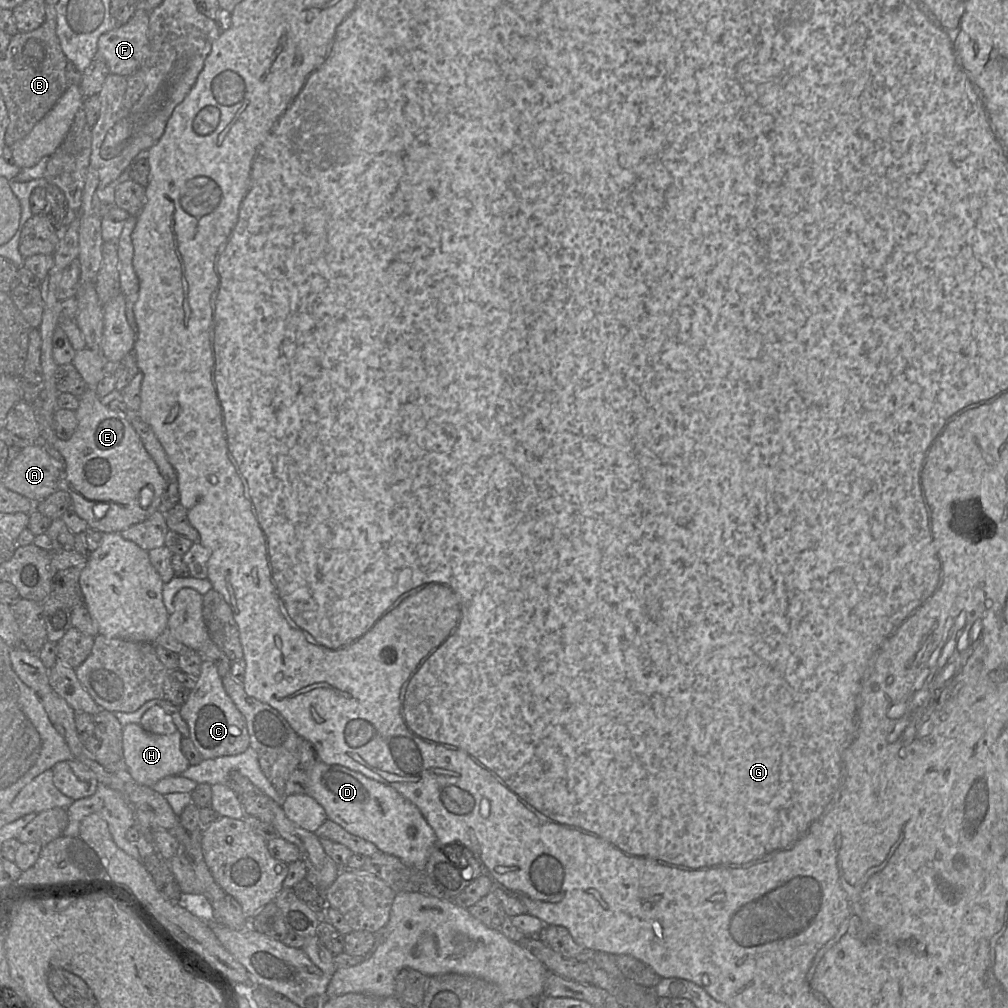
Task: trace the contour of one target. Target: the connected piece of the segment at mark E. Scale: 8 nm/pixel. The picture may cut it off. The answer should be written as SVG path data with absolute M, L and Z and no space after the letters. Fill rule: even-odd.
M88 388L79 397L79 406L75 411L77 428L70 439L59 439L52 426L52 418L40 417L41 443L51 445L60 452L64 459L61 487L72 499L72 509L85 520L91 529L103 533L121 532L132 525L148 519L161 510L165 490L165 480L157 464L145 449L130 418L119 415L102 404L94 388Z

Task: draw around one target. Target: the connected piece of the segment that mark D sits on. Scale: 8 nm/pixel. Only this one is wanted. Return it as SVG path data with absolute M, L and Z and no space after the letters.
M319 761L306 772L307 794L325 809L328 819L347 832L373 843L379 851L399 858L408 866L425 870L437 837L415 804L394 788L342 765Z

